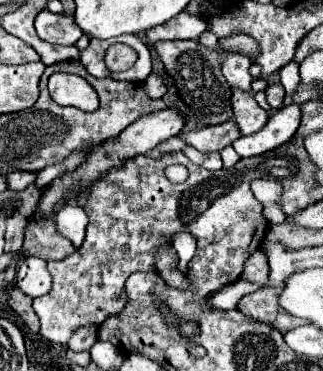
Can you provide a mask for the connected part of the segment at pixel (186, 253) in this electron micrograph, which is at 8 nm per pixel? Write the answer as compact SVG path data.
M177 233L173 237L173 247L179 255L178 267L183 275L188 273L188 263L191 261L191 257L195 255L195 239L189 235L189 233Z

